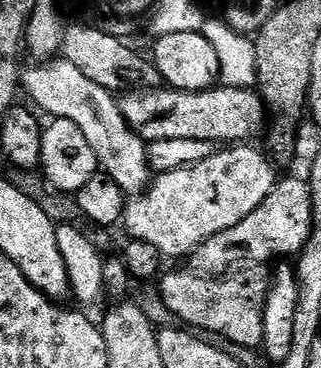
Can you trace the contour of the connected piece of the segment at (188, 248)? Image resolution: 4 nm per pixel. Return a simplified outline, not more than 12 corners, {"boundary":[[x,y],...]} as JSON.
{"boundary":[[227,145],[156,174],[121,227],[168,260],[233,229],[277,182]]}

